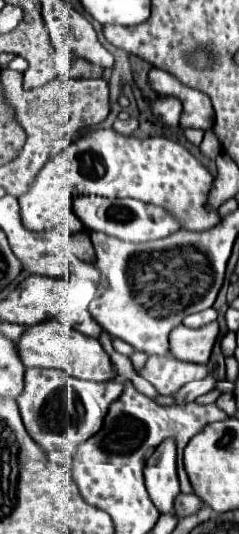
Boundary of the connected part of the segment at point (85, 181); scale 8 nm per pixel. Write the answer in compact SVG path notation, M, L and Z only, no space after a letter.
M100 128L64 152L54 156L36 176L32 188L18 198L22 222L28 230L50 230L70 214L72 198L80 194L98 194L108 198L136 198L160 206L178 218L184 230L202 232L214 228L222 220L218 210L208 208L208 194L214 176L202 166L182 144L154 136L136 138L124 136L114 128Z

